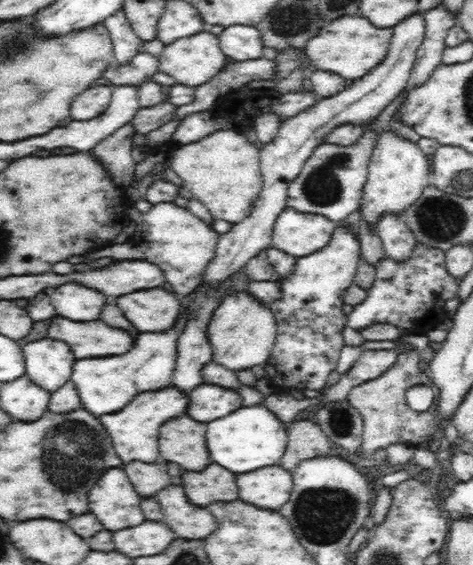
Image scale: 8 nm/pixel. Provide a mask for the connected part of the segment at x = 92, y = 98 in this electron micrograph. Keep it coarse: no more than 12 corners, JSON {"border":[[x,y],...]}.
{"border":[[111,85],[96,86],[73,100],[72,120],[91,120],[112,102]]}

